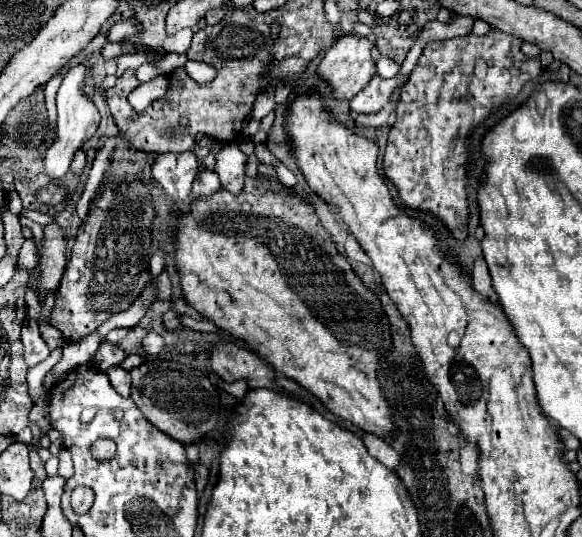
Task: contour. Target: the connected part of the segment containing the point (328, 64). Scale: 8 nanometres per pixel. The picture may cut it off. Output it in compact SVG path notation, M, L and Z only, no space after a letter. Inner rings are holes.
M349 33L347 37L341 37L331 49L325 51L321 63L317 65L317 75L327 85L331 85L331 95L337 101L351 101L363 89L363 85L369 83L371 77L375 75L375 61L369 53L371 47L373 47L373 43L369 39L365 39L363 35Z

